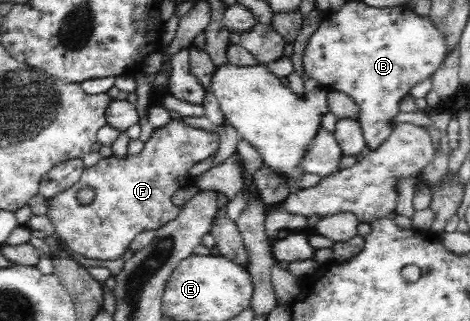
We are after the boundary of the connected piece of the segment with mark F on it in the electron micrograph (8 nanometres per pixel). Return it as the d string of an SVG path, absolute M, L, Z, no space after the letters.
M172 120L166 126L153 131L138 155L118 158L112 154L110 157L100 159L94 167L85 169L74 186L49 198L47 216L61 241L72 251L88 259L102 259L102 261L118 259L139 233L150 229L156 231L180 213L180 207L172 203L172 195L180 190L179 183L185 183L185 187L194 186L193 180L188 178L188 173L197 163L216 156L218 145L218 132L195 128L185 125L182 121Z

